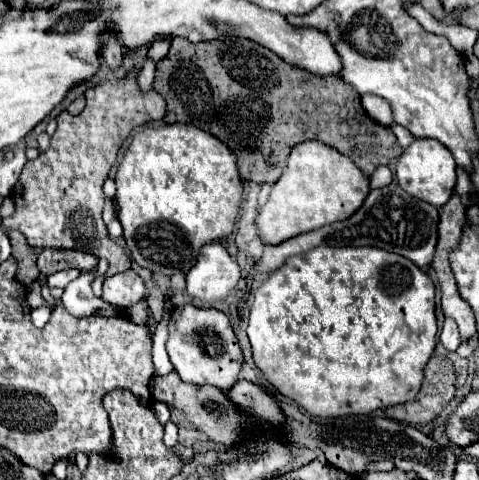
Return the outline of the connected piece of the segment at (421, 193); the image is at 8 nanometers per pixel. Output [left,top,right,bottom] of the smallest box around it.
[396,138,456,208]

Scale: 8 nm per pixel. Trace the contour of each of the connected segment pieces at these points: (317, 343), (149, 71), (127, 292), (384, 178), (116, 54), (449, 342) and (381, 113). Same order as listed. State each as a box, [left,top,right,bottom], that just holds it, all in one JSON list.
[[248,246,436,418],[138,56,156,90],[102,270,146,308],[370,166,392,188],[102,28,122,68],[440,320,460,352],[362,94,392,126]]

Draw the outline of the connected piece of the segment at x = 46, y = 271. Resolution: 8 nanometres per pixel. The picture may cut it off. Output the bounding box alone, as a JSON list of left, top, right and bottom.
[38,248,98,276]

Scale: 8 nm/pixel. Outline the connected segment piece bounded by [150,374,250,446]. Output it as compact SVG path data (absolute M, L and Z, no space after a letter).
M166 374L162 378L152 378L150 382L150 394L154 400L164 402L170 408L170 420L178 426L180 430L180 444L192 446L196 442L220 442L226 446L236 444L240 438L244 438L242 430L250 426L248 418L240 414L236 406L230 406L226 402L226 394L214 386L194 386L186 384L178 378L178 374Z

